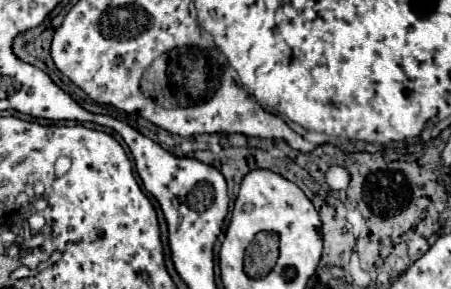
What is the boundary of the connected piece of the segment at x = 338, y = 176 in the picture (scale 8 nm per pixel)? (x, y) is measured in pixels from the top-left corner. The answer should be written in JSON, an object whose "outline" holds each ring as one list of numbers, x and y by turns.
{"outline":[[331,166,327,172,327,184,331,190,343,190,349,184,349,172,341,166]]}

